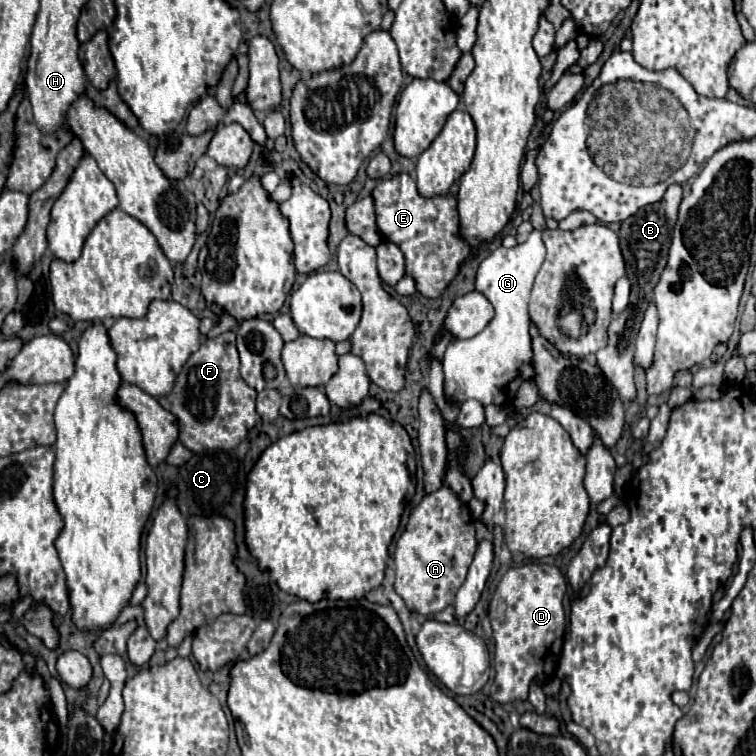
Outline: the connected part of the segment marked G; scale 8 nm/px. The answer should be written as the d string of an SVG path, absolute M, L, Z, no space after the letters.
M533 231L525 243L519 243L511 249L497 247L481 261L475 275L475 291L483 293L491 301L495 317L475 337L453 339L443 353L445 395L453 403L459 405L467 399L477 399L483 405L509 405L513 403L519 385L535 377L527 303L533 279L541 269L543 259L545 245L541 241L541 231Z

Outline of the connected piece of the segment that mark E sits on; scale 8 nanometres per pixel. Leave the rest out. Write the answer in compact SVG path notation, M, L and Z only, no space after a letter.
M399 173L379 181L371 191L375 201L375 217L379 233L385 241L395 243L405 257L405 273L415 279L415 287L423 297L439 297L457 277L461 263L471 255L471 245L459 237L459 213L455 195L439 195L425 199L417 193L415 179Z

